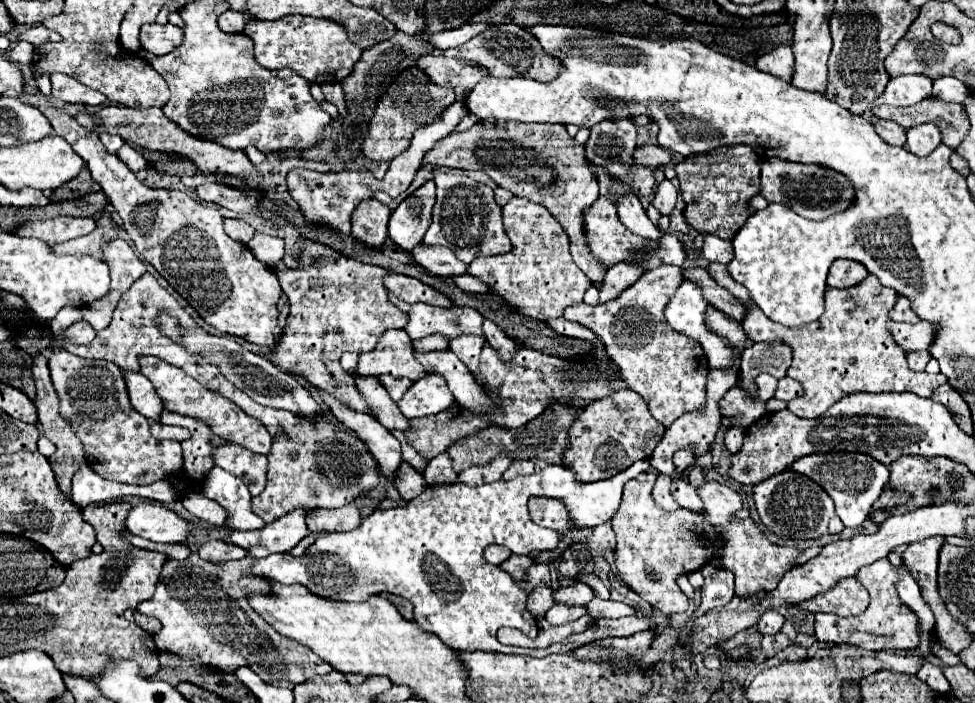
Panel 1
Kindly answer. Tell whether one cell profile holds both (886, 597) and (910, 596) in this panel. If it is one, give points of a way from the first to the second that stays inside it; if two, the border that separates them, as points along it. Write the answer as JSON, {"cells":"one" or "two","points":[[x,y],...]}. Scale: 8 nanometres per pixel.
{"cells":"two","points":[[897,567],[898,581],[895,584],[895,588],[903,606],[909,607],[909,610],[916,614],[917,622],[919,622],[919,635]]}

